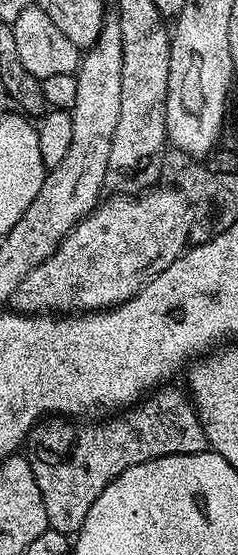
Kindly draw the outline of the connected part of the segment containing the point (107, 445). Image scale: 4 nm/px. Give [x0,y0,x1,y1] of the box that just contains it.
[25,389,208,536]

